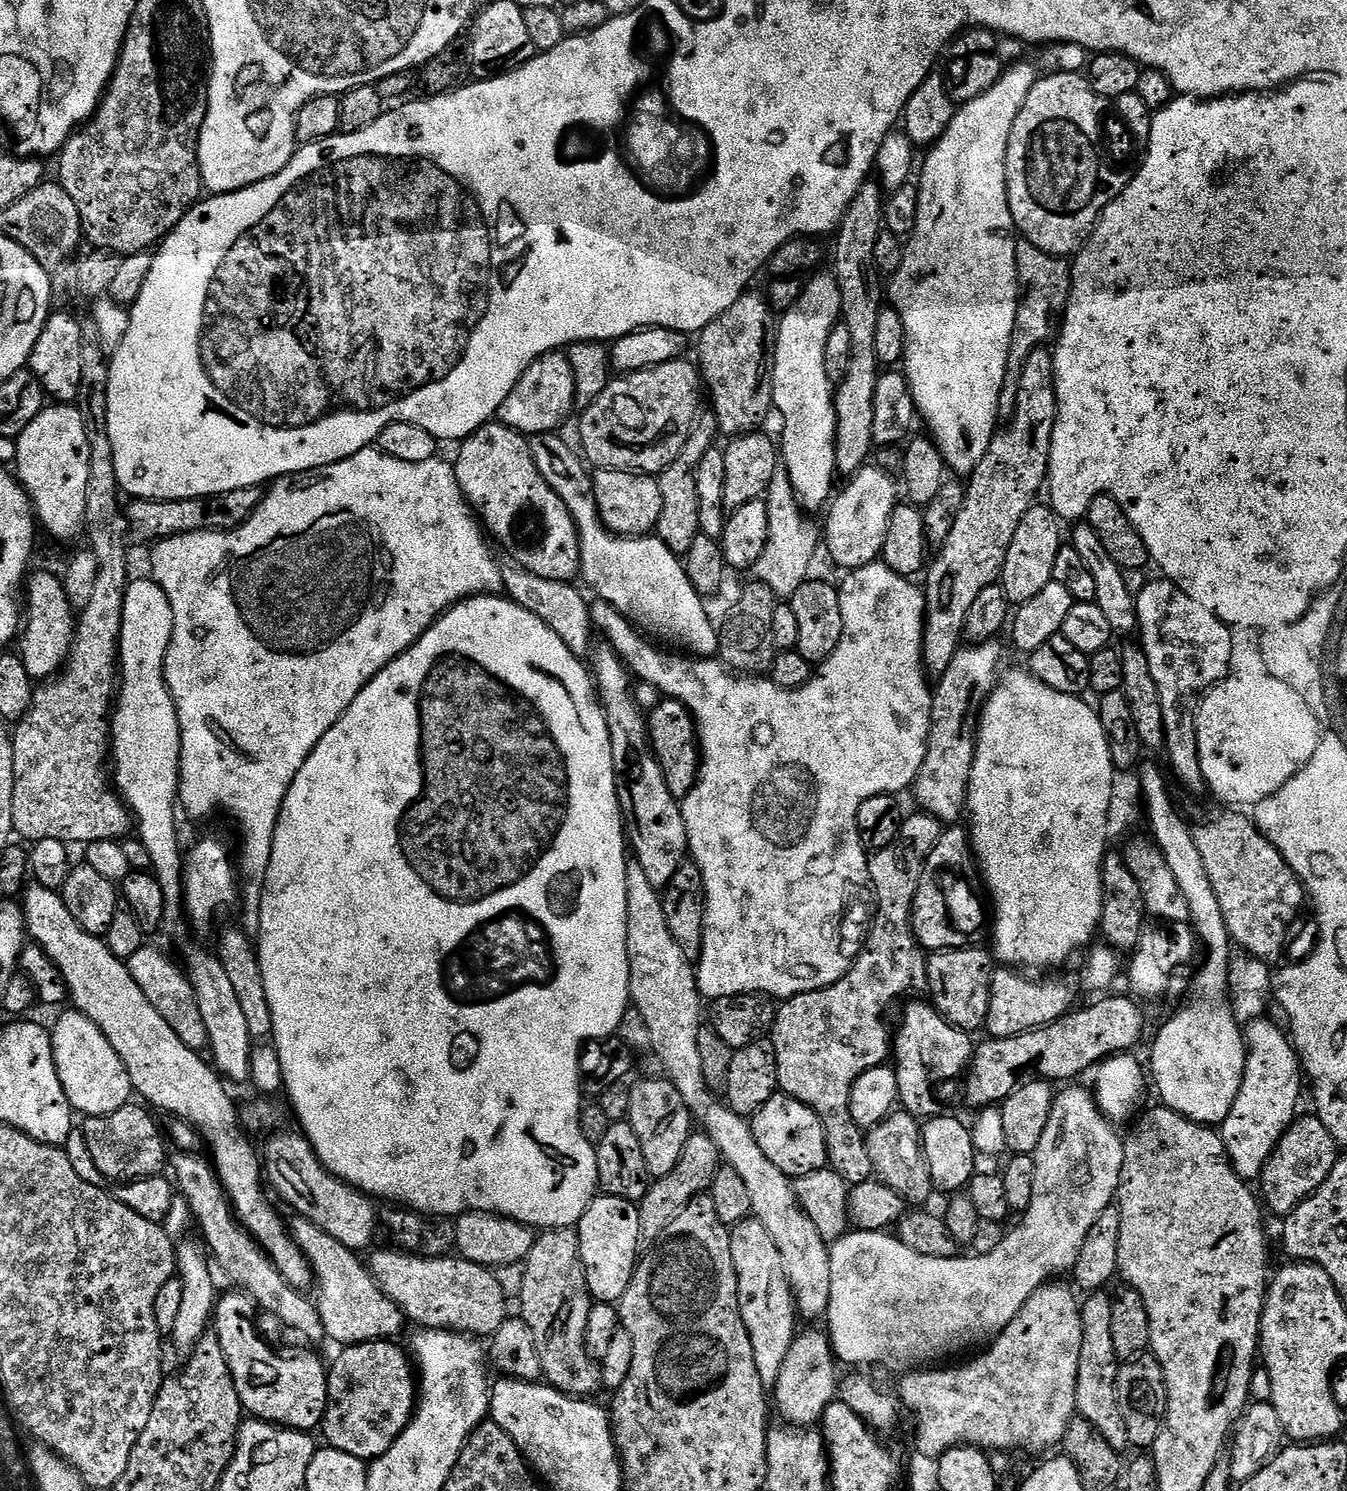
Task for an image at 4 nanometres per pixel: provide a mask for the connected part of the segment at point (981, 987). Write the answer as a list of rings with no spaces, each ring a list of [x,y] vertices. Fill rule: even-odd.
[[[955,948],[945,952],[933,952],[927,957],[927,995],[936,1013],[946,1022],[969,1034],[981,1031],[990,1010],[990,982],[994,971],[994,956],[984,948]]]

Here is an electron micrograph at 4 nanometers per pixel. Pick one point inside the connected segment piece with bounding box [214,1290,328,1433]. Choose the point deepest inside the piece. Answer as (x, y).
(292, 1391)

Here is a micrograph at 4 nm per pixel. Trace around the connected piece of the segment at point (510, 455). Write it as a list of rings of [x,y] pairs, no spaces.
[[[485,423],[459,445],[460,453],[454,459],[458,486],[487,535],[500,543],[515,567],[538,574],[538,578],[575,581],[580,576],[576,523],[562,498],[542,478],[534,451],[527,443],[531,444],[502,423]]]

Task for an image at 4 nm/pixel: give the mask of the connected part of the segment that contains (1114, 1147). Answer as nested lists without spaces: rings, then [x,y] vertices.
[[[1068,1086],[1065,1092],[1057,1091],[1055,1093],[1052,1109],[1050,1110],[1050,1122],[1046,1122],[1046,1131],[1042,1134],[1042,1142],[1038,1142],[1036,1151],[1031,1153],[1032,1161],[1034,1162],[1034,1198],[1030,1198],[1030,1206],[1025,1212],[1019,1217],[1020,1225],[1016,1229],[1009,1231],[1005,1235],[1004,1241],[993,1250],[990,1254],[982,1254],[981,1256],[975,1254],[967,1254],[968,1256],[963,1256],[963,1254],[957,1254],[951,1256],[950,1258],[926,1258],[922,1254],[914,1254],[914,1250],[910,1250],[910,1246],[902,1246],[902,1242],[896,1239],[895,1235],[889,1234],[887,1231],[882,1232],[861,1232],[859,1230],[849,1230],[840,1237],[839,1240],[831,1241],[830,1251],[828,1257],[830,1258],[830,1302],[828,1303],[828,1311],[826,1313],[826,1321],[828,1320],[828,1325],[826,1325],[826,1331],[829,1340],[832,1341],[832,1352],[836,1356],[837,1361],[841,1365],[844,1364],[881,1364],[884,1368],[889,1368],[892,1372],[900,1372],[899,1374],[907,1374],[909,1372],[914,1372],[923,1369],[925,1366],[936,1366],[944,1360],[947,1356],[952,1356],[955,1352],[964,1352],[967,1348],[972,1348],[975,1344],[983,1345],[985,1342],[991,1341],[993,1338],[999,1336],[1000,1331],[1002,1331],[1007,1324],[1012,1321],[1018,1314],[1018,1310],[1022,1310],[1022,1306],[1026,1306],[1026,1302],[1030,1298],[1030,1294],[1034,1294],[1039,1290],[1041,1286],[1049,1283],[1053,1278],[1060,1278],[1063,1272],[1071,1273],[1076,1266],[1076,1259],[1078,1254],[1082,1250],[1082,1246],[1086,1242],[1086,1234],[1090,1234],[1090,1226],[1094,1226],[1094,1222],[1098,1222],[1098,1218],[1107,1208],[1113,1207],[1114,1201],[1117,1199],[1118,1193],[1120,1191],[1120,1175],[1122,1174],[1122,1158],[1124,1157],[1124,1141],[1122,1139],[1121,1133],[1116,1133],[1117,1130],[1110,1121],[1100,1112],[1099,1106],[1096,1104],[1096,1097],[1087,1088],[1088,1092],[1084,1088],[1072,1088],[1076,1086]]]

